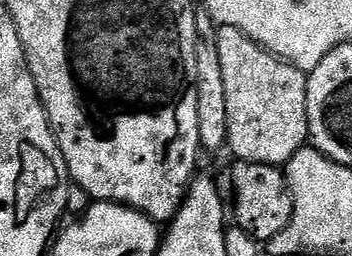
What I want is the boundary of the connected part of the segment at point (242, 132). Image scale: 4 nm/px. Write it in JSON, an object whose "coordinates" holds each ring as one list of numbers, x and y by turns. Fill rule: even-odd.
{"coordinates":[[220,26,217,30,217,46,219,47,219,64,223,67,223,84,227,90,227,142,228,152,233,152,232,155,238,161,250,161,251,163,267,163,284,167,289,164,289,160,300,151,306,148,309,141,309,124,307,123,307,83,308,76,302,69,296,69,295,66,289,64,288,61,282,61,281,58,270,53,268,49,262,45,256,45,245,32,235,27]]}

